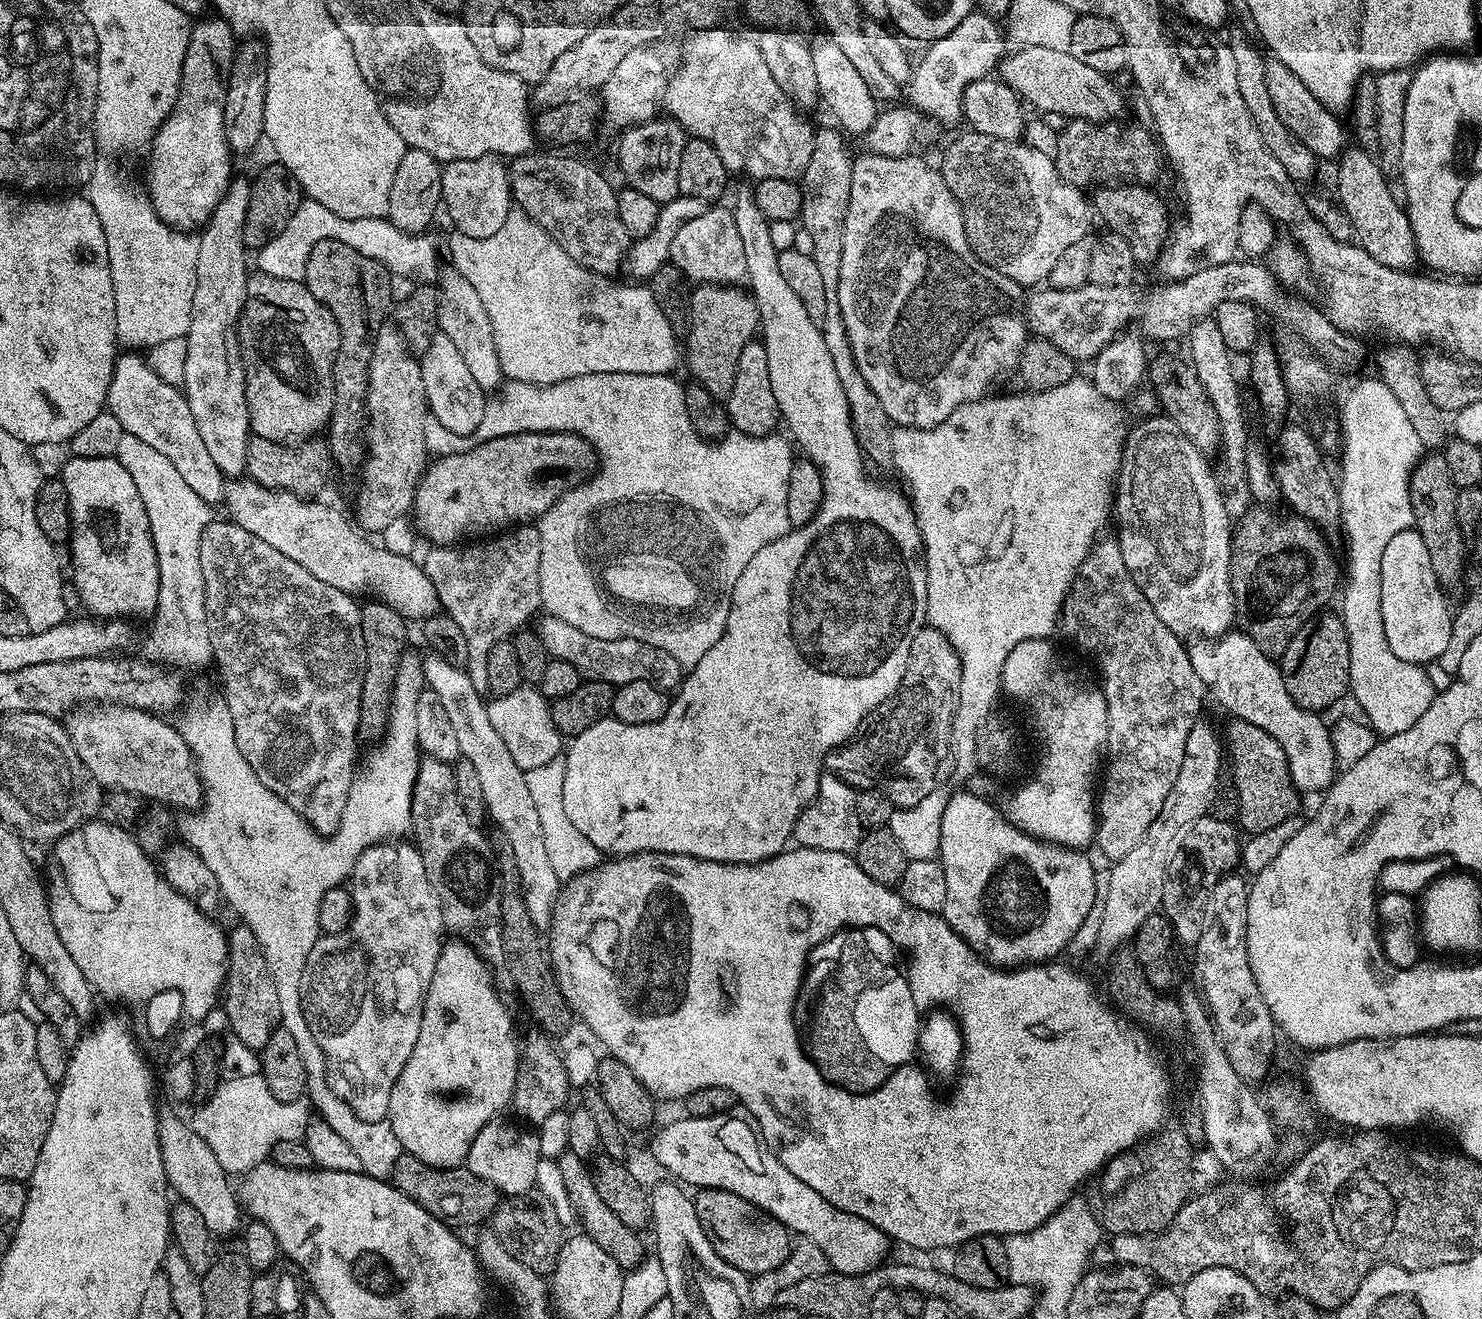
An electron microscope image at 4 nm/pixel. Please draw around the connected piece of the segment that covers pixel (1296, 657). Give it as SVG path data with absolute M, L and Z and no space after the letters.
M1321 611L1301 626L1279 661L1292 701L1317 714L1323 713L1323 708L1338 703L1350 692L1350 642L1346 638L1346 626L1337 613L1335 616L1328 611Z

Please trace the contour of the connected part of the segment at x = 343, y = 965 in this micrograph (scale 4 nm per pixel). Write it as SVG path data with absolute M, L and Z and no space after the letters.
M385 842L376 844L373 848L367 848L360 861L356 864L356 869L352 871L350 877L350 891L352 893L352 920L344 931L333 936L324 934L314 946L314 950L308 959L308 971L304 977L304 1013L306 1022L313 1032L317 1045L321 1047L323 1060L327 1063L327 1077L331 1081L334 1092L348 1103L354 1110L354 1114L360 1120L370 1123L387 1121L390 1110L390 1098L406 1062L414 1054L414 1046L418 1042L418 1034L422 1026L422 1010L424 1009L424 999L428 993L430 982L434 978L434 966L438 962L438 954L442 947L442 941L446 936L444 926L444 915L438 894L426 874L424 856L420 853L419 847L415 843L409 842Z

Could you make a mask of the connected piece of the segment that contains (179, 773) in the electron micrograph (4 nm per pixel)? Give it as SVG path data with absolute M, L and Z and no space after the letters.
M108 706L103 710L92 710L89 716L80 716L76 725L71 725L70 735L78 758L90 770L101 789L130 792L145 802L167 804L173 810L196 810L204 803L204 781L200 779L200 768L196 764L190 746L182 738L175 723L167 724L160 714L142 712L137 708Z

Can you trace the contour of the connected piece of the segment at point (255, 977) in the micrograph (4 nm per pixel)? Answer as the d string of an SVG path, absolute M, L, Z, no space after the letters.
M239 926L228 936L228 949L230 959L228 961L228 978L226 981L226 991L222 996L222 1012L228 1015L228 1024L231 1035L236 1036L244 1043L245 1049L263 1050L270 1038L275 1034L276 1029L281 1027L282 1002L278 998L278 986L274 986L274 974L270 974L270 966L264 957L262 946L258 938L254 936L247 926Z

